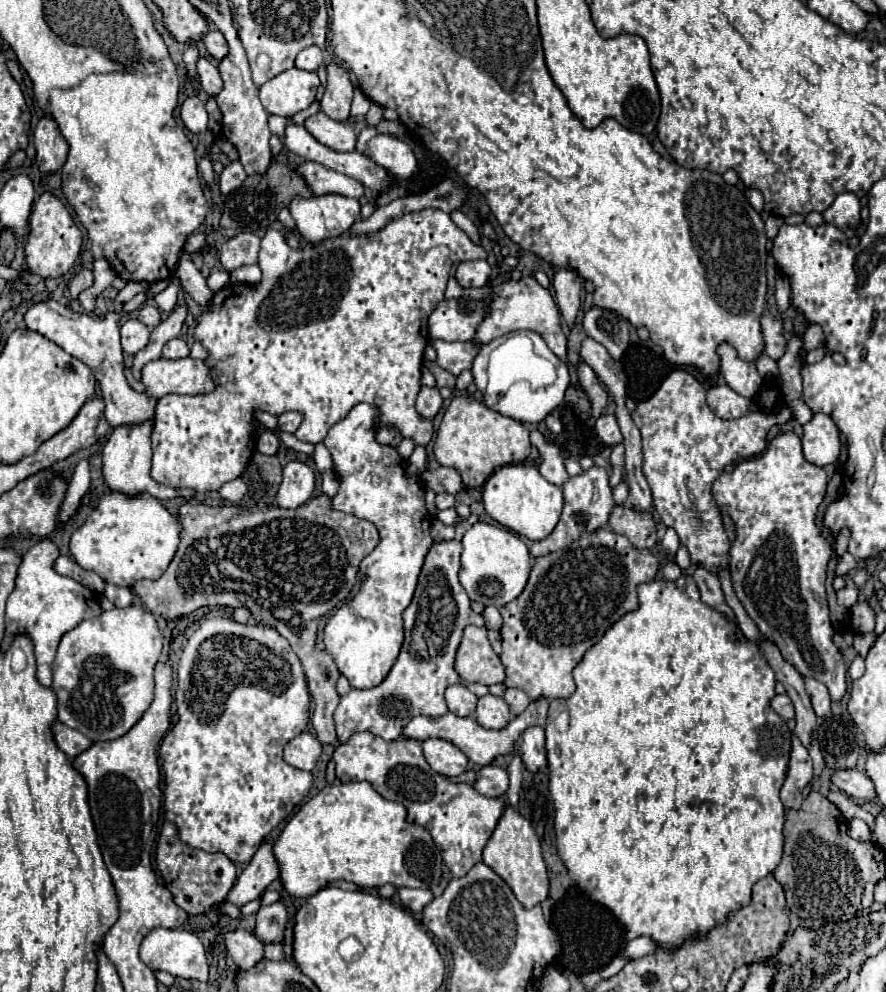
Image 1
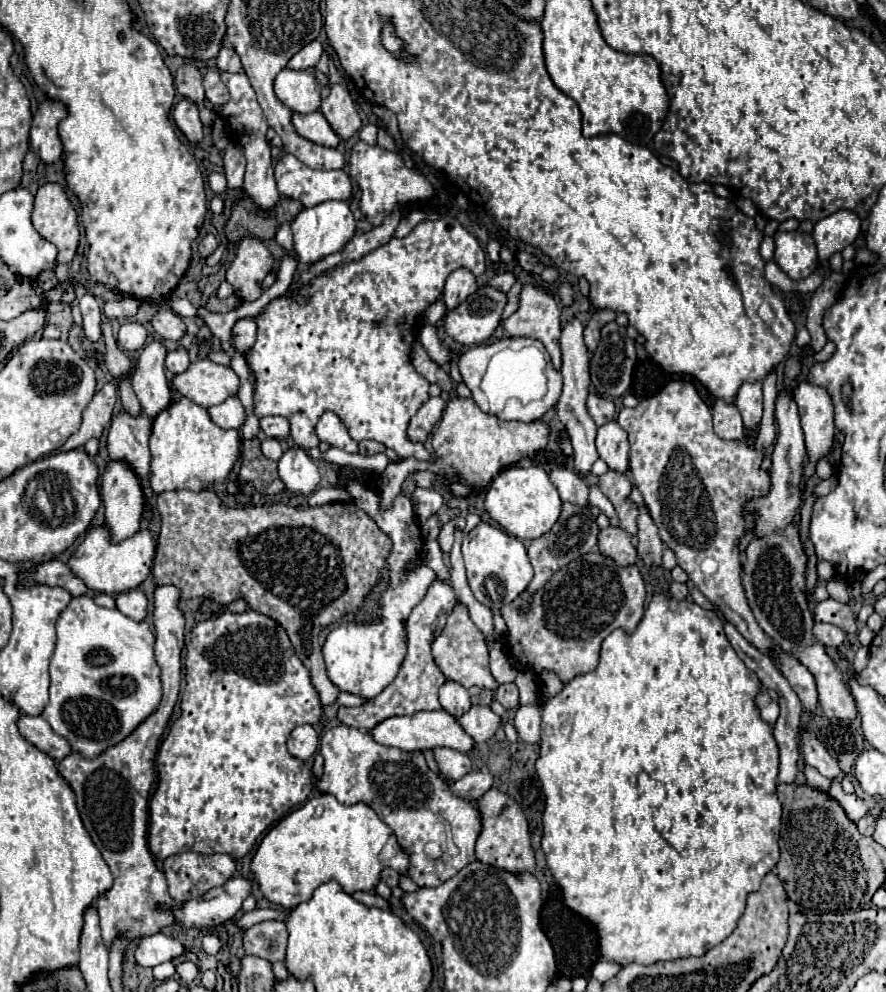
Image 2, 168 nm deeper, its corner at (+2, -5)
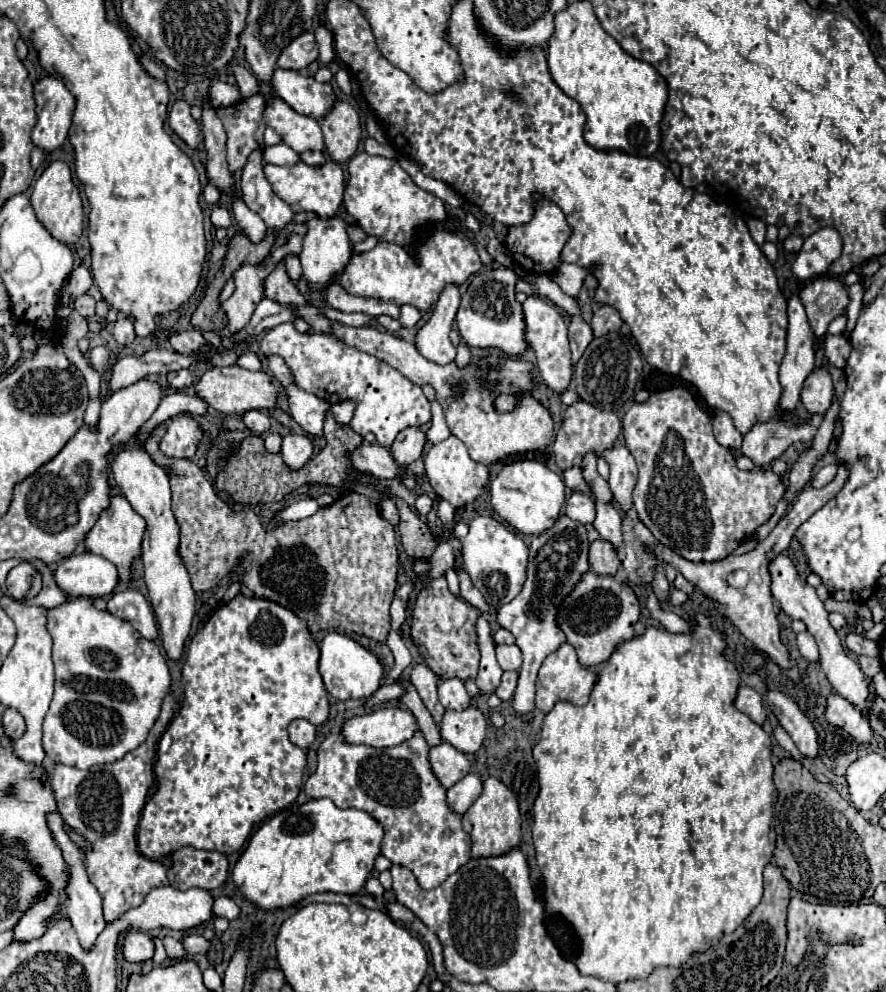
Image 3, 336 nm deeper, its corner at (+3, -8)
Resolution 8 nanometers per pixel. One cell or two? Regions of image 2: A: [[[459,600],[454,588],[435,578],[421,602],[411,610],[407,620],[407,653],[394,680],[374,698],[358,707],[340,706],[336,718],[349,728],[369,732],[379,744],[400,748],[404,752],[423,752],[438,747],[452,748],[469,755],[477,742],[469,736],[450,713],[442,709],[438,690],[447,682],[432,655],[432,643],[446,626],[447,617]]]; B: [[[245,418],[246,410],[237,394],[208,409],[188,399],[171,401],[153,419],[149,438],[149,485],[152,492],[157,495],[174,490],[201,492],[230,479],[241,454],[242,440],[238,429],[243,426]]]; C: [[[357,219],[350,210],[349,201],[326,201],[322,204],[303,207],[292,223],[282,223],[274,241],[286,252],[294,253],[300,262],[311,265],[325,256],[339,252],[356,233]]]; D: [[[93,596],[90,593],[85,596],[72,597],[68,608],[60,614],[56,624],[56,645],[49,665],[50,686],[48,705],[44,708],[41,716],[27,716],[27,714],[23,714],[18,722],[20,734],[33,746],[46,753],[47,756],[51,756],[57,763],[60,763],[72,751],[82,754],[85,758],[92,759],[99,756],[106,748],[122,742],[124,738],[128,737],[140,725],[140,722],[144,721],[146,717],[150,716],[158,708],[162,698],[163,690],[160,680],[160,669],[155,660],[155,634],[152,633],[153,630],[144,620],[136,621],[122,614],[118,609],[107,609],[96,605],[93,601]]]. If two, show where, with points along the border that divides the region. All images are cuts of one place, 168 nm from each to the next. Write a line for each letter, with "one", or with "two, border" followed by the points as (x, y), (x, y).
A: two, border (441, 709), (414, 711), (410, 715), (393, 715), (380, 721), (369, 732)
B: two, border (207, 409), (209, 417), (221, 427), (235, 428), (237, 430)
C: two, border (290, 223), (292, 238), (293, 252)
D: two, border (40, 717), (61, 735), (73, 750)

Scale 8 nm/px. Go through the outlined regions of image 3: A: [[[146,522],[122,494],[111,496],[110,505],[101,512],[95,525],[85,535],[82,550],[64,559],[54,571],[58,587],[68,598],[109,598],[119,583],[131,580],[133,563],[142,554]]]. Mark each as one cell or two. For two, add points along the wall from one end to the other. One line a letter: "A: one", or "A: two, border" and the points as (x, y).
A: two, border (82, 550), (106, 558), (116, 569), (119, 582)

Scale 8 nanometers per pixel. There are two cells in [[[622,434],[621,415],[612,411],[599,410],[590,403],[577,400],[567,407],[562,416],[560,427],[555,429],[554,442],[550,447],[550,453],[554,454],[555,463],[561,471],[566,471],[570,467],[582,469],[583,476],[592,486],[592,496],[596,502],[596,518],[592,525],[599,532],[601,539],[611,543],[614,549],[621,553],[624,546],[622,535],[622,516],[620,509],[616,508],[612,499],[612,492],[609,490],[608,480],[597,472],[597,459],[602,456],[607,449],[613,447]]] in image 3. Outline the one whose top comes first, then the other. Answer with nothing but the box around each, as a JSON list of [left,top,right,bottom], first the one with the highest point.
[[550,400,622,471],[583,452,624,553]]

